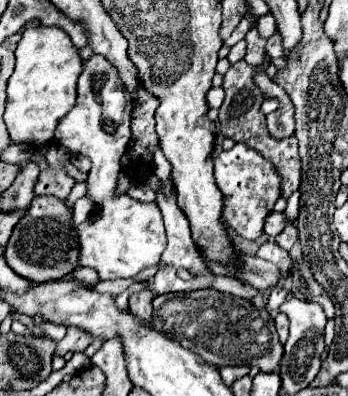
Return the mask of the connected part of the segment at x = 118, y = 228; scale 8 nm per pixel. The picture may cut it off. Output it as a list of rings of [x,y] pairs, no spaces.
[[[92,55],[84,61],[84,71],[78,79],[78,101],[74,109],[60,119],[54,141],[66,147],[74,155],[88,157],[92,167],[86,179],[86,197],[92,199],[94,213],[88,221],[76,227],[82,267],[98,271],[100,279],[136,277],[140,271],[156,265],[166,245],[164,225],[156,203],[140,203],[128,193],[116,193],[118,173],[122,169],[120,157],[130,141],[130,113],[132,97],[126,85],[118,77],[118,69],[100,55]]]

